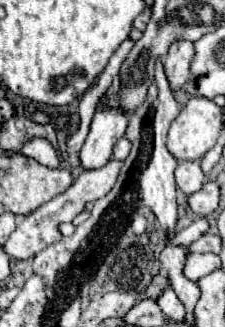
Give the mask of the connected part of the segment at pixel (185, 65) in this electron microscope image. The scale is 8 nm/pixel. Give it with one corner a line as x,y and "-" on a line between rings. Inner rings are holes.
177,40
171,44
167,56
161,58
161,62
165,66
165,74
167,74
173,90
181,88
189,80
189,66
191,66
193,56
195,56
193,42

